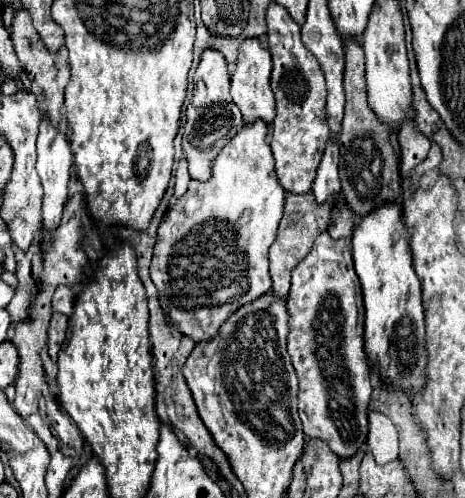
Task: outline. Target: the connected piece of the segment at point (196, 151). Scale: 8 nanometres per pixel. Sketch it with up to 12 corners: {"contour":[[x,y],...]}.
{"contour":[[221,53],[193,75],[183,151],[191,179],[243,127]]}

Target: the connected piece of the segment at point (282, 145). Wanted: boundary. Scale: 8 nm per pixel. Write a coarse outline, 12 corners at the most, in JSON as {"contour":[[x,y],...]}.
{"contour":[[267,13],[277,117],[287,193],[311,191],[329,141],[327,87],[297,23]]}

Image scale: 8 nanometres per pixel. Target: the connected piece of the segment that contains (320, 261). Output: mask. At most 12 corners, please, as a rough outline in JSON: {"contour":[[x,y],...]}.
{"contour":[[349,241],[293,269],[287,351],[305,437],[349,459],[371,399]]}

